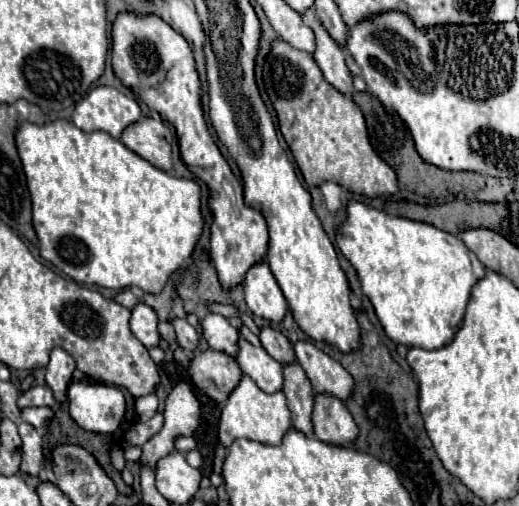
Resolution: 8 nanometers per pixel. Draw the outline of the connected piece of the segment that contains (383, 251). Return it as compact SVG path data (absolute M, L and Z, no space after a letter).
M355 200L347 206L337 244L357 270L363 294L371 300L385 334L407 348L447 346L463 324L473 286L485 276L485 266L459 236L425 222L389 216Z

